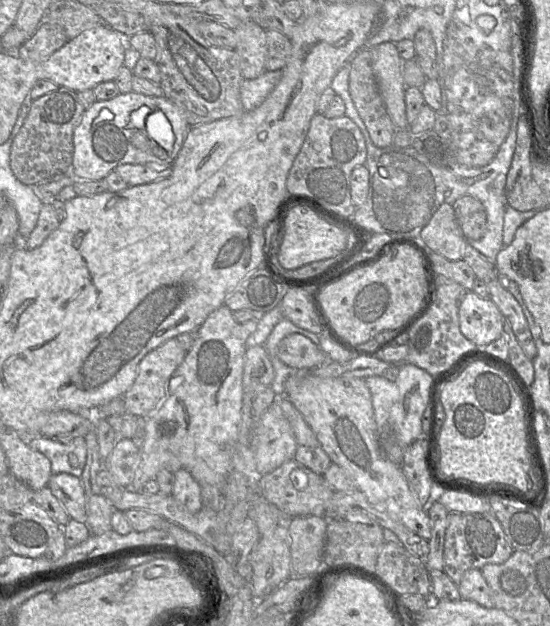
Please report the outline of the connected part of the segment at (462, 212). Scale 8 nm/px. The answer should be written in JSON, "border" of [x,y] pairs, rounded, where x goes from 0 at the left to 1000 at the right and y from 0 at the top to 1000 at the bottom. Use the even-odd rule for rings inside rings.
{"border":[[[844,313],[822,327],[845,380],[851,385],[875,382],[885,366],[885,339],[876,323],[864,315]]]}

